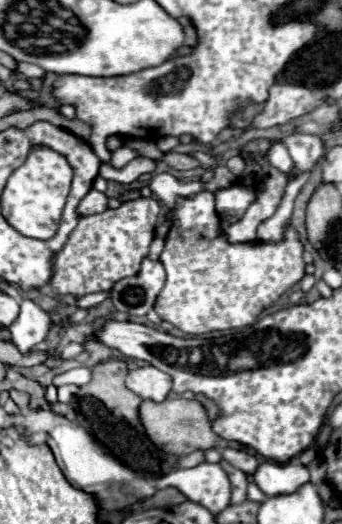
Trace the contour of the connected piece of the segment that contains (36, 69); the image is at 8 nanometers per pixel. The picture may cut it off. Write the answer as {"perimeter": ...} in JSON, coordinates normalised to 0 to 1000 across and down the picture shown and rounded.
{"perimeter":[[[76,118],[53,122],[53,134],[47,134],[47,137],[58,137],[58,141],[64,141],[64,145],[76,145],[76,149],[129,149],[129,141],[135,141],[117,126],[76,122]]]}

